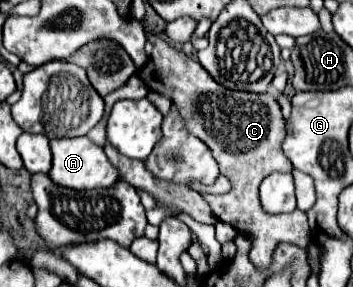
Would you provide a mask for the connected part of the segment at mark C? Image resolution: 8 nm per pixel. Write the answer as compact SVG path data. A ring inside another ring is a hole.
M149 36L149 40L153 42L153 54L137 72L139 78L149 86L149 90L171 98L179 106L187 128L207 144L219 164L219 172L233 184L227 194L203 194L215 218L231 224L237 232L251 238L249 260L257 268L267 268L271 264L271 254L281 242L305 248L311 242L305 212L293 210L289 214L269 214L261 208L259 200L259 184L267 174L273 170L293 168L289 158L281 152L281 144L285 140L285 120L281 116L277 96L269 92L251 94L227 90L185 52L171 48L159 36Z

